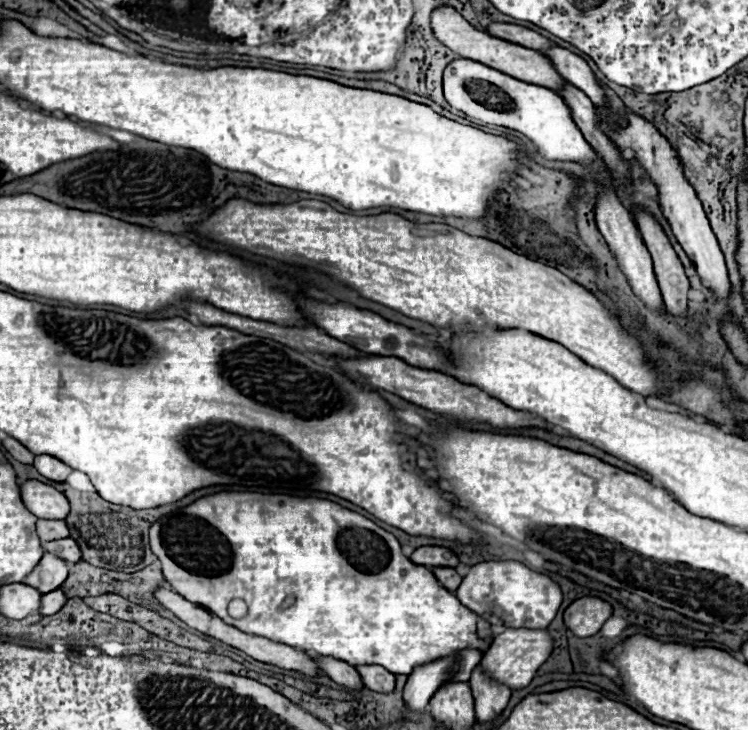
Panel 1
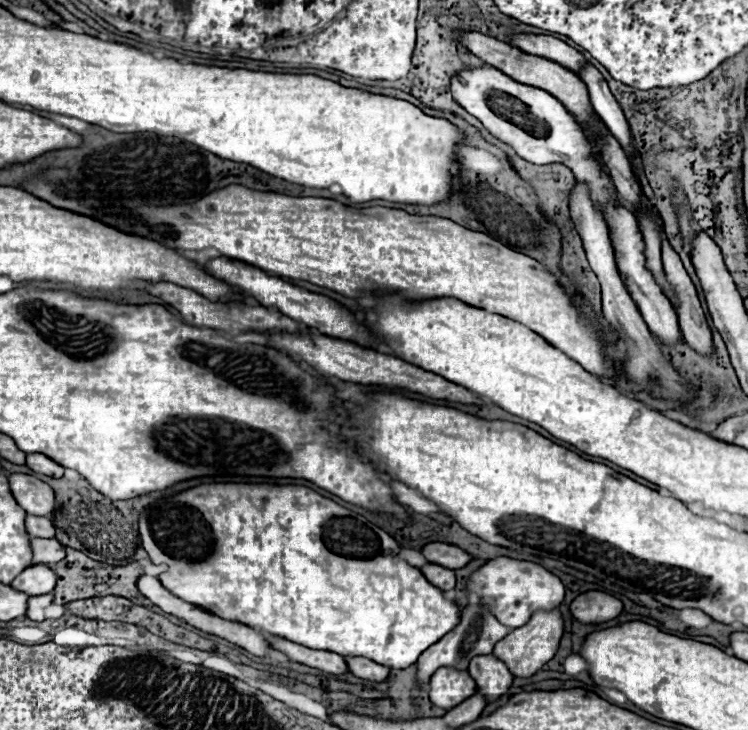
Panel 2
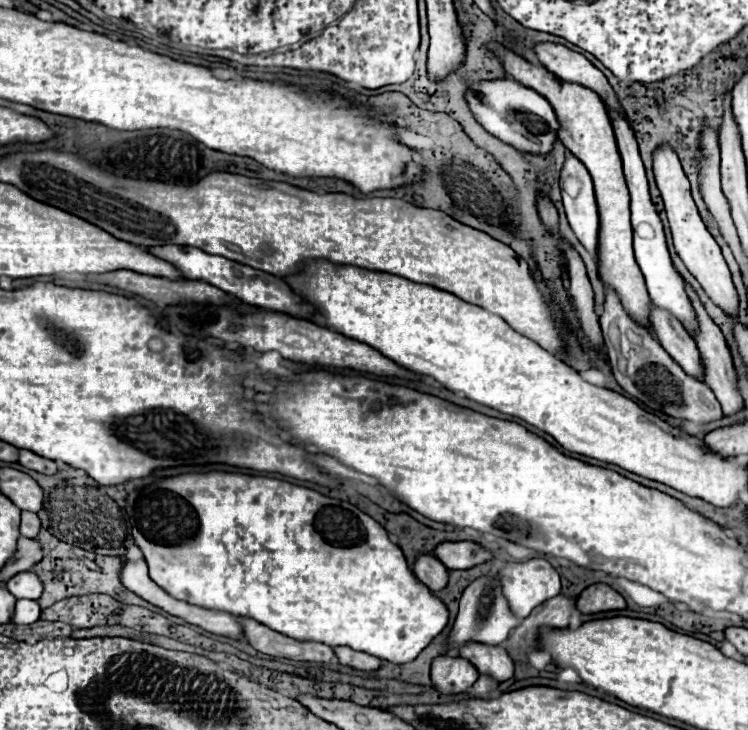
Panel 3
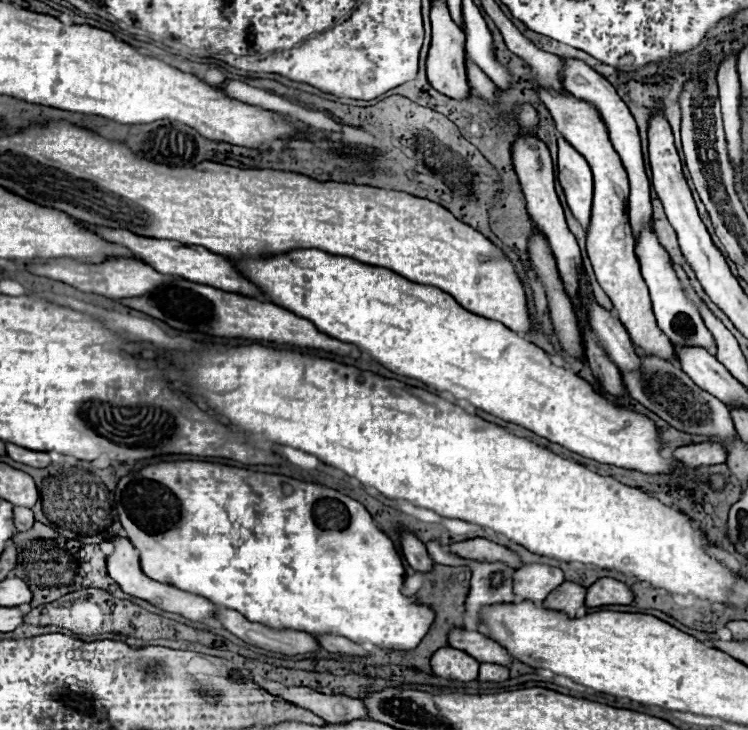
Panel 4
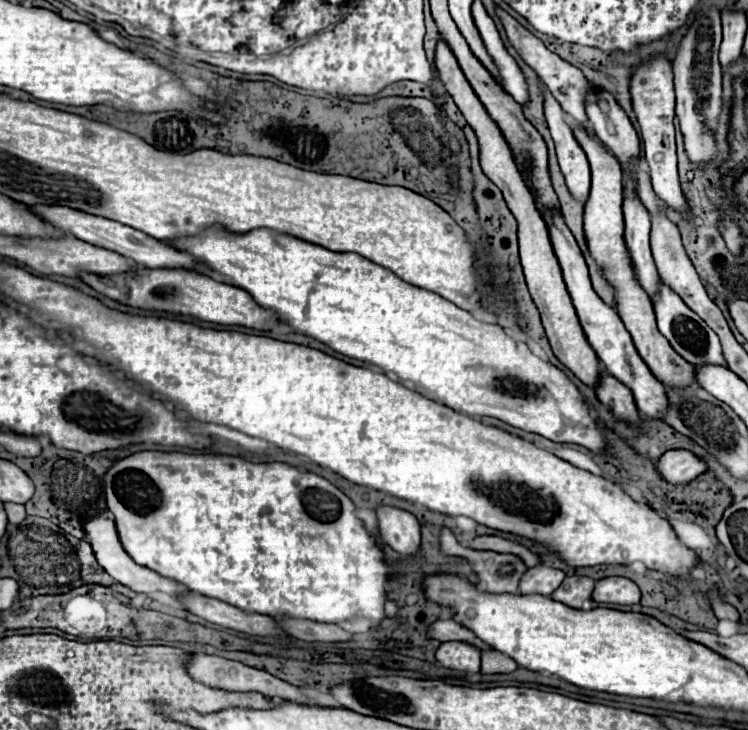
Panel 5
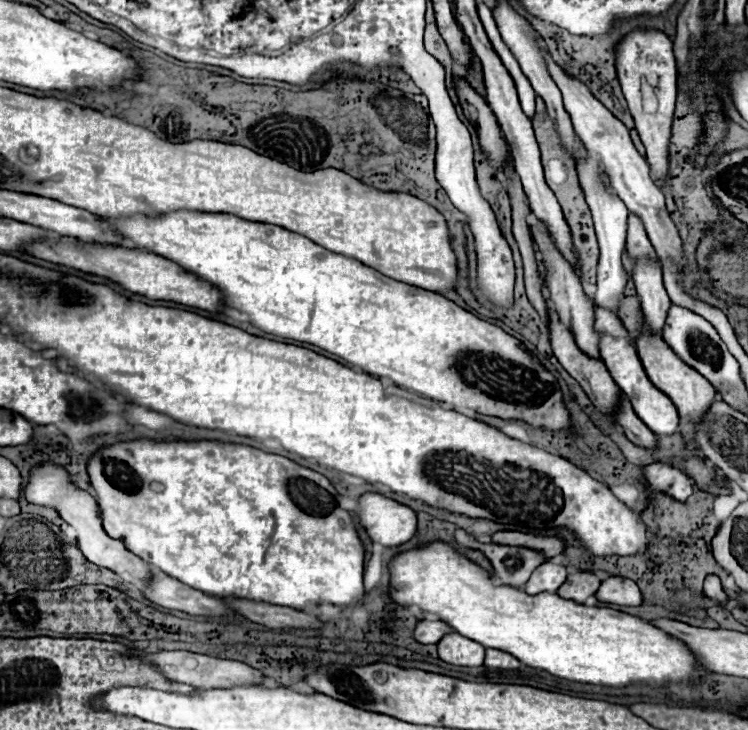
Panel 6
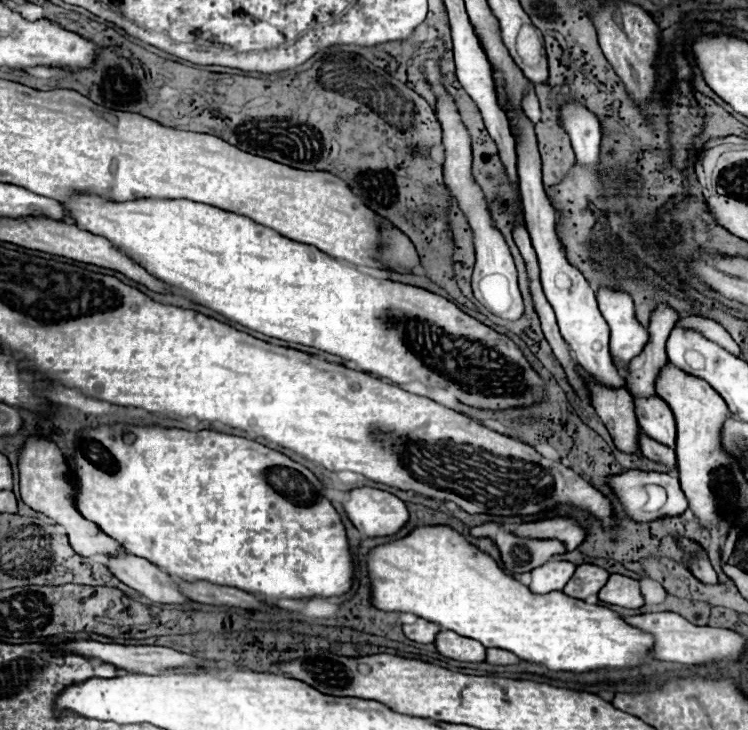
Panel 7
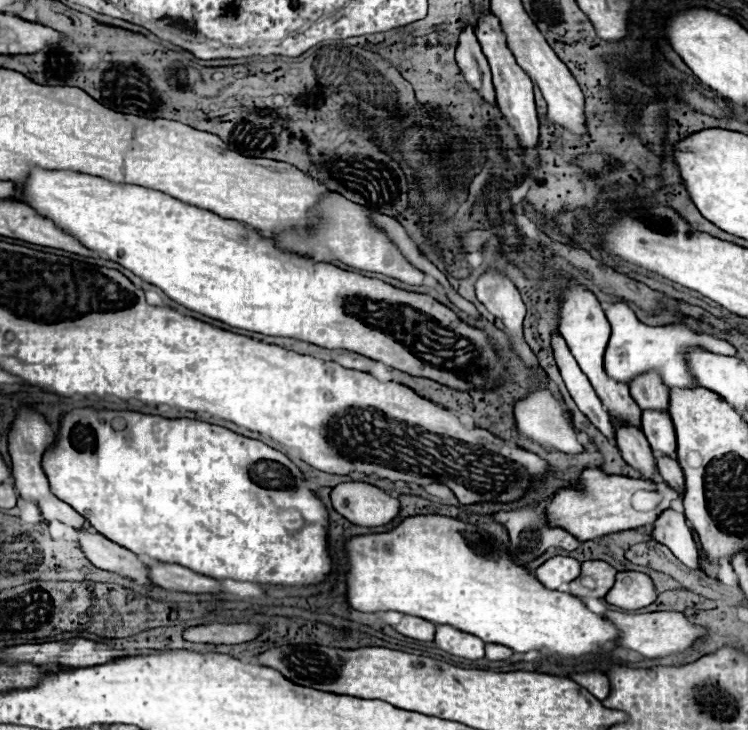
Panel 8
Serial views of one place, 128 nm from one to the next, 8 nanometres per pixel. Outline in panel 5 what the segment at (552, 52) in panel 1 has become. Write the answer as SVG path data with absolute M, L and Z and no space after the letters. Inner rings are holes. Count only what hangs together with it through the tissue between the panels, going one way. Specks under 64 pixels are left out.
M660 280L660 288L658 292L654 294L652 298L654 302L654 312L656 312L656 320L658 320L658 330L668 338L668 342L672 344L672 348L684 358L688 360L690 364L694 366L700 366L700 364L724 364L726 366L726 360L722 356L722 348L720 348L720 340L718 336L714 334L714 330L710 330L706 326L706 322L694 314L684 302L682 298L670 288L666 286L662 280Z

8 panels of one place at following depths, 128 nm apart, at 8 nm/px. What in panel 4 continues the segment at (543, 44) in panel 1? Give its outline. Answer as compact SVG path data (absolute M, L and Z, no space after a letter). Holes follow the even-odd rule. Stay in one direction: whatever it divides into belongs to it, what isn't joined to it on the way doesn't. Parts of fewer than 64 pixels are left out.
M562 58L564 70L562 70L562 84L566 88L566 92L574 94L576 98L582 98L590 104L594 104L602 116L602 120L608 126L608 134L610 134L610 142L614 146L614 150L620 154L622 164L628 172L628 180L630 180L630 224L632 224L632 232L634 238L638 238L642 226L652 218L652 206L650 206L650 184L644 172L644 162L642 162L642 150L640 150L640 136L638 136L638 128L636 122L628 110L628 106L620 100L620 96L616 94L616 88L610 86L610 82L598 74L596 70L592 70L586 62L576 60L576 58Z

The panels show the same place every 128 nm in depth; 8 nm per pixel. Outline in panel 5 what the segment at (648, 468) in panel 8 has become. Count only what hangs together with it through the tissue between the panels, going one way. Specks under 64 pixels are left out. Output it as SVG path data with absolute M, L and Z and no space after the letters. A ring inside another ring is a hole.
M440 38L438 44L436 44L436 52L434 52L434 66L436 66L436 74L440 78L440 82L444 84L446 92L454 98L456 106L462 110L466 122L470 122L470 126L474 128L474 132L478 134L478 144L480 144L480 164L482 164L482 170L484 174L502 190L506 202L508 202L508 208L512 210L512 214L516 216L518 220L518 240L520 240L520 260L522 260L522 268L524 268L524 276L526 276L526 282L528 282L528 288L530 288L530 294L540 310L540 316L542 316L542 324L546 328L546 336L550 340L550 346L556 354L556 358L566 366L570 368L584 384L588 386L596 386L598 382L598 376L600 376L600 362L592 350L592 346L588 344L584 332L582 332L582 326L580 326L580 320L576 316L576 310L572 306L572 300L570 300L570 294L566 290L566 284L562 280L562 272L560 272L560 264L554 256L554 250L552 250L552 242L550 242L550 232L548 232L548 226L542 218L542 214L538 212L536 208L536 202L534 202L534 196L532 192L528 190L520 170L516 168L514 164L514 158L512 158L512 152L504 140L504 136L500 134L496 122L492 118L488 118L488 112L484 110L484 106L480 104L478 96L474 94L474 90L470 88L468 80L464 78L452 50L448 48L448 44Z

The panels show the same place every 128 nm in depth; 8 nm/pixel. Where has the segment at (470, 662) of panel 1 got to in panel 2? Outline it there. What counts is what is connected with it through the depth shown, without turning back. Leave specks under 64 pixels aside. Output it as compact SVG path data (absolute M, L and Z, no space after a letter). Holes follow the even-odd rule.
M474 606L474 608L464 608L462 610L462 620L460 626L456 626L450 634L446 634L446 638L442 638L440 642L436 642L434 646L430 646L420 658L418 658L418 670L416 670L416 680L420 682L422 688L428 688L432 674L438 668L456 668L456 670L466 670L470 660L474 656L486 656L492 654L492 648L498 640L504 638L504 634L510 632L508 626L502 626L488 610L482 610L482 606Z

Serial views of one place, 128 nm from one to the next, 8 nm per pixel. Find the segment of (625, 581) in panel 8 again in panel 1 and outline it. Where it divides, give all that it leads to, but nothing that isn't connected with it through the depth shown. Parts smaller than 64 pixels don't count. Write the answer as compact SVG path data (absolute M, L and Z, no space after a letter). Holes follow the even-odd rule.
M580 598L566 608L564 624L574 636L588 638L594 636L610 616L612 606L608 602L600 598Z

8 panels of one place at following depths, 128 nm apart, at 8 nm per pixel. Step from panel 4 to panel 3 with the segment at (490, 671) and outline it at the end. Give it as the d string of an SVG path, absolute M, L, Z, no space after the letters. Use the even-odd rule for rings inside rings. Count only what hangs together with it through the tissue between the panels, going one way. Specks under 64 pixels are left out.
M480 676L478 682L472 686L472 698L480 698L480 700L488 700L490 692L498 688L498 682L494 682L492 678L486 678L486 676Z

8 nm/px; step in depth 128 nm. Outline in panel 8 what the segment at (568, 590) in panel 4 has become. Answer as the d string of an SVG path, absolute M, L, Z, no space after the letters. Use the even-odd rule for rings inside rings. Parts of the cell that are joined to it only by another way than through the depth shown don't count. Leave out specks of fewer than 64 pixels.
M588 560L582 564L580 576L570 582L570 594L578 598L604 598L614 586L618 570L602 560Z

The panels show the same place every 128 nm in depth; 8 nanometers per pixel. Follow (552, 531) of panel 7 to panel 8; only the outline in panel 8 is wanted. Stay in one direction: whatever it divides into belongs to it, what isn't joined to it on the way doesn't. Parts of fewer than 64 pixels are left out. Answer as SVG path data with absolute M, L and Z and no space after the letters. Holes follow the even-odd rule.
M588 468L582 472L582 480L576 486L562 488L556 494L556 498L546 506L544 518L546 518L548 526L562 528L562 530L570 532L574 538L578 538L580 542L586 542L586 540L594 540L594 538L610 534L610 532L620 532L620 530L654 524L656 518L664 510L668 510L672 506L672 502L678 498L680 498L680 494L676 490L672 490L666 482L656 484L656 482L648 482L644 478L628 478L628 476L620 476L620 474L606 474L600 468ZM636 490L658 490L664 494L664 500L654 512L636 512L630 506L630 498Z

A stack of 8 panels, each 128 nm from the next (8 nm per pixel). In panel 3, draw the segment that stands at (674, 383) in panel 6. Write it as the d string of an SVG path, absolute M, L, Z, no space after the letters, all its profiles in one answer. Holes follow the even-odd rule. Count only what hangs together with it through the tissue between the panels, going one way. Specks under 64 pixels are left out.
M488 42L486 48L502 62L504 70L520 84L544 94L544 98L554 106L558 122L560 122L560 142L588 168L594 180L596 202L600 212L600 248L598 248L598 272L600 280L606 286L612 286L628 314L638 322L650 328L650 296L642 278L642 272L634 260L632 252L632 228L630 228L630 194L622 174L622 160L616 148L614 130L608 118L608 112L600 100L600 96L580 84L562 82L556 78L546 66L536 66L522 56L514 54L500 42Z

